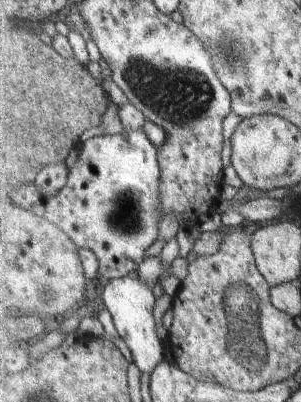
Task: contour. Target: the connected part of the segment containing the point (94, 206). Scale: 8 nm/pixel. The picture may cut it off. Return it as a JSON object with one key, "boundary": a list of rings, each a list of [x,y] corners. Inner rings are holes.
{"boundary":[[[144,129],[123,131],[113,136],[99,135],[90,138],[80,146],[80,157],[74,169],[70,171],[70,181],[56,195],[56,223],[64,227],[64,232],[78,247],[88,248],[98,256],[100,275],[106,279],[124,277],[140,267],[148,247],[158,237],[158,225],[161,220],[160,202],[160,163],[158,163],[157,145],[149,138]]]}

